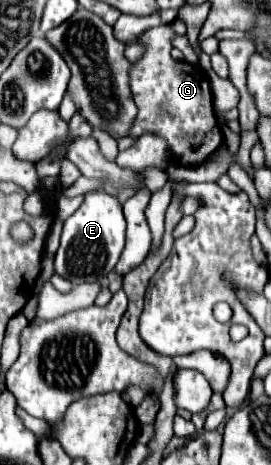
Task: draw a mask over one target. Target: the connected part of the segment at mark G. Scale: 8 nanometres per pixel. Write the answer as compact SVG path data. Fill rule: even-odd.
M172 26L150 28L138 38L138 44L144 46L144 54L130 68L130 90L138 106L138 116L128 136L156 134L166 140L174 160L182 160L184 166L198 166L220 148L224 136L214 114L208 76L200 68L188 62L176 62L170 56L174 38L176 32Z

